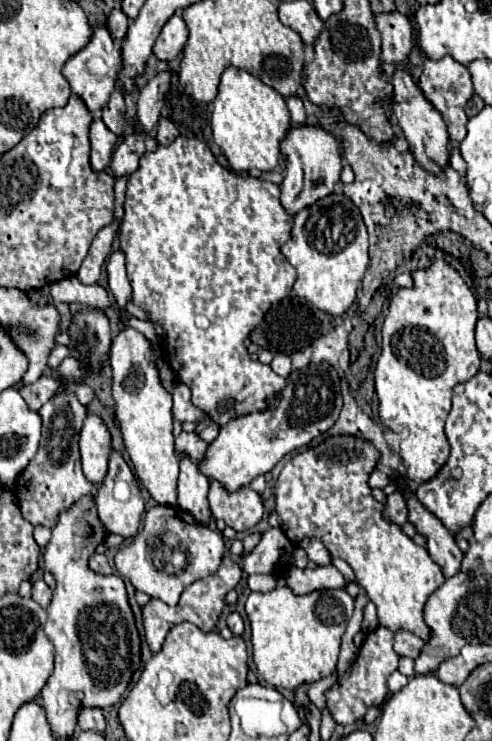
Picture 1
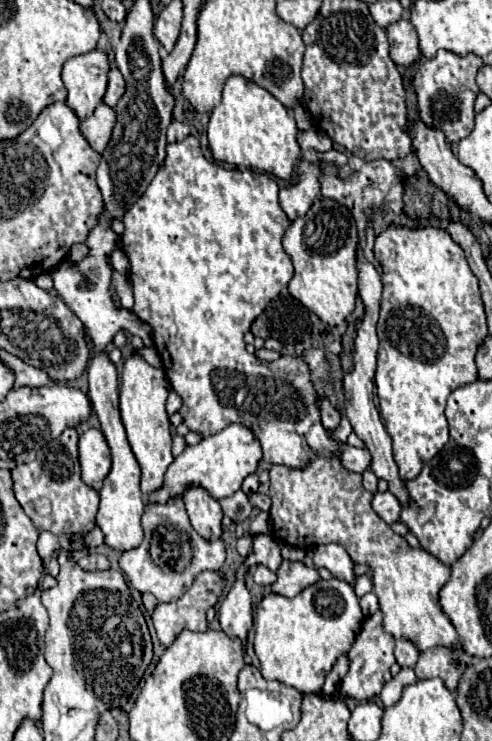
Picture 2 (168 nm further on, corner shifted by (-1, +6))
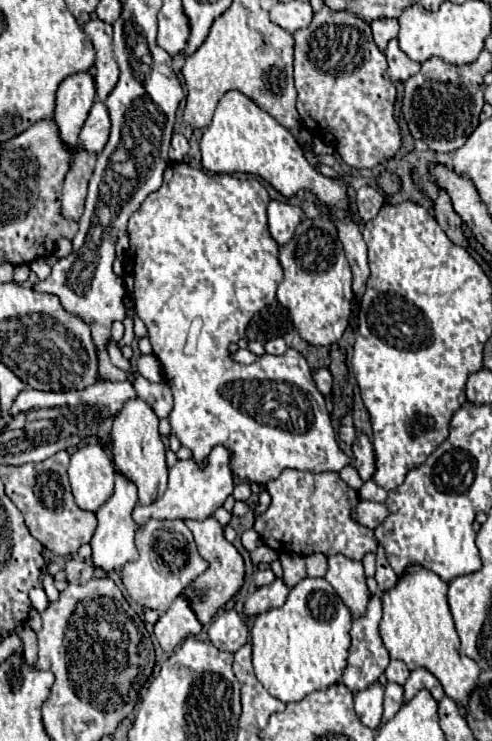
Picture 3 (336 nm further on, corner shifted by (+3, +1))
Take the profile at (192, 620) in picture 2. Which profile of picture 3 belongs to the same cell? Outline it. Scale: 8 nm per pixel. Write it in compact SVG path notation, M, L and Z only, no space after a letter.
M176 597L176 601L168 607L168 611L154 625L154 635L164 651L174 651L180 641L190 635L198 635L202 629L200 621L192 613L188 601Z

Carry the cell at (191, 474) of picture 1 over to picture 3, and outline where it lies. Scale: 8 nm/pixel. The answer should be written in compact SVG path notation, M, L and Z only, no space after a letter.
M208 517L204 521L194 521L194 519L186 519L184 521L186 527L192 531L194 535L194 541L196 541L196 547L198 547L198 553L202 555L202 559L208 563L208 569L198 575L184 591L182 591L182 597L190 603L194 615L198 617L198 621L202 625L210 625L212 617L216 615L216 611L220 607L224 607L242 587L244 583L244 559L240 555L240 551L230 543L226 541L224 537L224 527L214 519L214 517Z

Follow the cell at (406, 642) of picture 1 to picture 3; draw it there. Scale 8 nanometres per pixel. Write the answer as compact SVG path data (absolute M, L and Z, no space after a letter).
M392 659L392 661L390 661L390 665L388 665L388 669L384 671L384 675L386 675L386 681L388 681L388 683L404 685L404 683L406 683L406 679L410 677L410 671L408 671L408 667L406 667L402 661Z

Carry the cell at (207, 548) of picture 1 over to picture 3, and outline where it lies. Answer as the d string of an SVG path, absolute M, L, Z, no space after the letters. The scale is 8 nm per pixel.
M150 519L136 533L136 547L140 559L122 567L122 583L128 595L144 609L166 611L170 603L184 591L188 581L194 581L200 573L204 573L204 569L208 569L208 563L196 551L190 529L180 519Z

